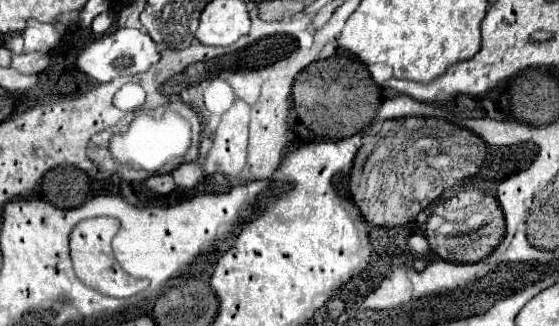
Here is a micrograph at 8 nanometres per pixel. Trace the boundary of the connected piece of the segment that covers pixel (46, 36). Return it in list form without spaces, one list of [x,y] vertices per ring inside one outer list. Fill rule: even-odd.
[[[37,19],[27,21],[27,29],[23,31],[23,39],[25,39],[23,53],[33,53],[33,51],[49,53],[61,41],[61,37],[59,37],[59,33],[55,31],[53,25],[41,23]]]

